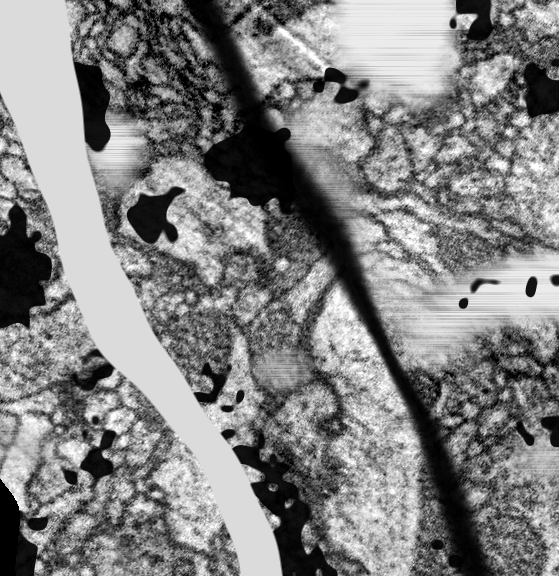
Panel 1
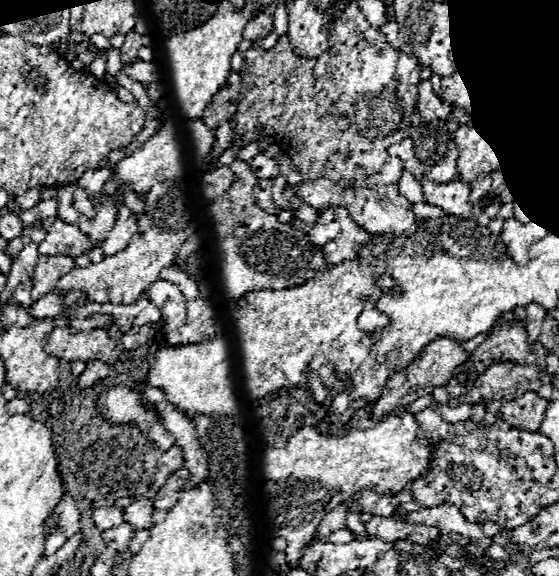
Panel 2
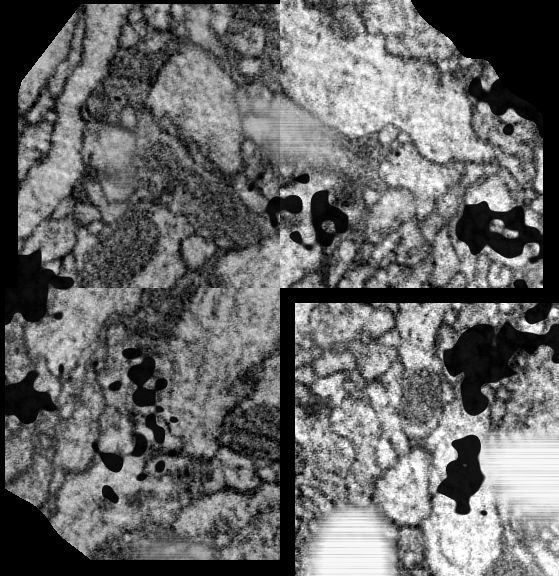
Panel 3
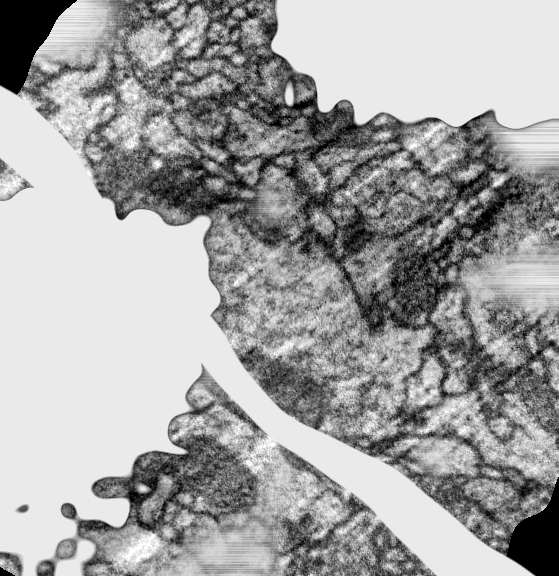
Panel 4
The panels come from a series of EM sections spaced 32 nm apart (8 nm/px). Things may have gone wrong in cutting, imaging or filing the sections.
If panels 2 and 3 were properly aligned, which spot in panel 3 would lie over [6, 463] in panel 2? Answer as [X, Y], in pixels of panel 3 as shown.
[358, 87]

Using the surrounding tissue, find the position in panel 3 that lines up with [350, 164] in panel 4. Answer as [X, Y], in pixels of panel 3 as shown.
[383, 404]

